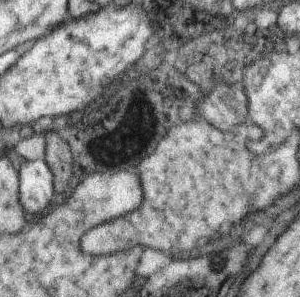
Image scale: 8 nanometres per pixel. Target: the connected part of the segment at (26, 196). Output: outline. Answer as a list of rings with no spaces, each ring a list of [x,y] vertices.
[[[45,160],[26,161],[20,167],[20,201],[27,213],[38,215],[54,199],[52,173]]]

